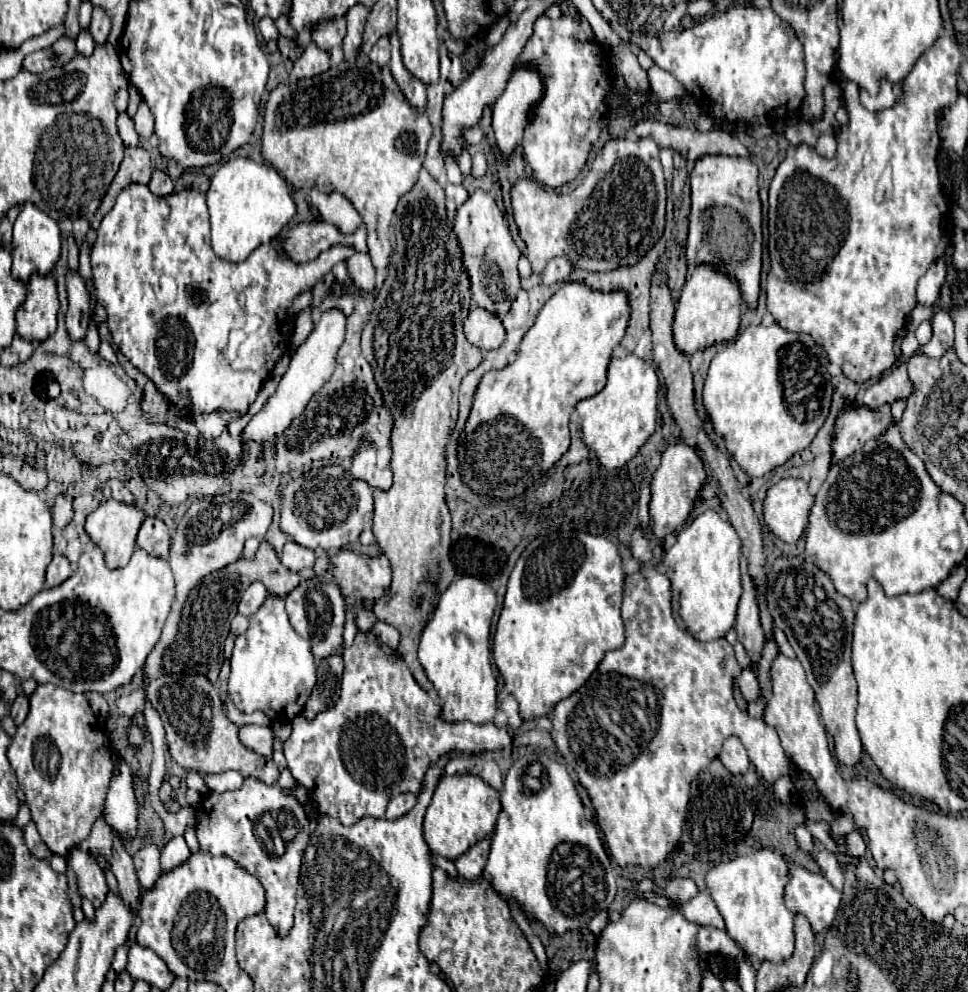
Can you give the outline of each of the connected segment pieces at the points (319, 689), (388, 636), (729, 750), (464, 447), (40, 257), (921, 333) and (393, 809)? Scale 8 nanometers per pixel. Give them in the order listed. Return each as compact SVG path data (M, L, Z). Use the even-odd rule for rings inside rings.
M331 655L327 659L317 661L317 683L313 687L311 697L303 707L305 717L315 717L323 709L329 709L339 699L339 677L343 673L341 655Z
M377 621L377 623L375 623L373 633L379 637L379 641L387 643L387 645L389 645L389 647L393 647L393 649L397 649L397 645L399 645L399 641L401 641L399 631L397 631L395 627L387 625L387 623L381 623L381 621Z
M729 737L729 739L725 739L719 759L723 761L723 765L725 765L733 775L745 775L745 773L749 771L749 767L751 767L747 749L743 747L743 743L741 743L739 737Z
M565 283L541 309L541 313L537 315L535 325L525 333L519 351L517 351L517 359L513 363L509 363L503 369L493 369L487 371L473 395L473 403L471 403L471 411L469 411L469 419L459 435L459 443L457 443L457 459L459 459L459 473L461 473L461 481L477 495L489 495L495 499L513 499L525 493L525 489L529 489L531 485L535 485L543 475L549 473L549 469L567 453L569 449L569 413L575 407L575 403L579 403L581 399L593 397L595 393L599 393L607 381L607 365L611 359L611 351L619 345L619 341L623 339L623 333L627 329L627 321L629 321L629 305L627 305L627 297L625 293L599 293L589 289L583 283Z
M25 203L13 225L13 277L21 283L27 283L33 273L49 275L59 259L59 251L61 251L61 235L57 221L53 221L47 213L43 213L35 205Z
M923 321L923 323L917 327L917 331L915 331L915 337L917 337L919 345L925 345L925 343L931 339L931 335L933 335L931 321Z
M401 793L401 795L397 795L389 803L389 807L387 807L387 819L399 819L399 817L403 817L415 805L415 801L417 801L417 797L413 793Z

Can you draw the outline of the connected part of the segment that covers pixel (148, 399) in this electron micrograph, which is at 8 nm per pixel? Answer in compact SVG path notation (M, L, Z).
M117 349L117 357L119 357L119 365L125 369L125 373L127 373L131 379L135 379L137 387L141 389L141 395L143 395L143 399L141 399L143 419L145 419L147 423L167 423L167 425L173 427L173 429L179 429L179 431L183 431L183 433L191 433L191 435L197 437L199 431L197 431L195 423L187 421L187 419L181 417L179 413L173 413L173 411L169 409L169 405L165 403L163 395L155 389L153 381L147 379L147 377L143 377L143 373L139 373L139 371L119 353L119 349Z

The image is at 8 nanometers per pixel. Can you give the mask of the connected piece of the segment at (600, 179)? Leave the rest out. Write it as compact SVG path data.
M633 129L627 132L624 137L618 139L611 139L605 143L605 147L597 153L597 157L593 159L593 167L591 171L587 173L587 177L583 179L583 183L571 191L571 193L557 193L553 189L543 189L539 187L533 179L521 179L517 185L513 185L513 191L511 191L511 199L513 199L513 211L515 211L515 221L519 225L519 231L521 231L521 239L527 243L527 259L531 261L531 267L533 267L533 273L541 273L547 265L549 259L553 257L567 257L571 261L573 267L577 269L585 269L585 271L613 271L613 269L619 269L619 267L625 267L625 265L635 265L641 257L645 257L645 253L655 245L655 241L663 235L663 229L665 229L665 203L667 203L667 189L665 189L665 177L663 177L663 167L661 167L661 161L659 161L659 149L655 145L655 141L651 141L649 137L639 138Z

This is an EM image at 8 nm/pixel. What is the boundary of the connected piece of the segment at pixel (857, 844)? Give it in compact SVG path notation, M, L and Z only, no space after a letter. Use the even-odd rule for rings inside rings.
M853 831L847 837L847 853L849 853L849 857L859 857L865 853L865 841L859 831Z

